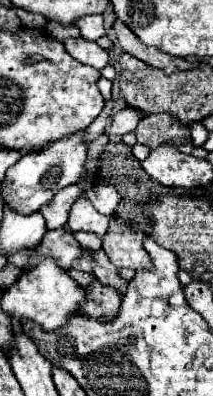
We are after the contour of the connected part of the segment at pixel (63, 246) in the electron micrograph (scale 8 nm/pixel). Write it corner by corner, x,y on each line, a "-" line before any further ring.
66,227
60,229
52,229
46,233
42,245
34,249
34,257
32,257
32,267
36,267
40,261
45,258
54,257
56,263
62,269
70,269
72,261
78,259
82,255
82,247
76,241
74,233
68,231

